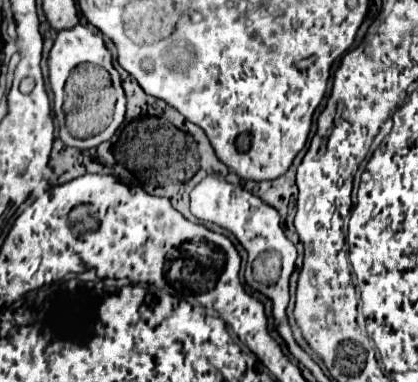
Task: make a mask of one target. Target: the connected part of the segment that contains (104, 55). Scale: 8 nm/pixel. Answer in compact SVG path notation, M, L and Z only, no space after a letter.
M81 24L67 30L59 30L55 36L47 60L51 90L63 90L69 72L77 64L99 64L111 74L111 78L119 78L119 74L111 66L111 54L105 48L103 38Z

